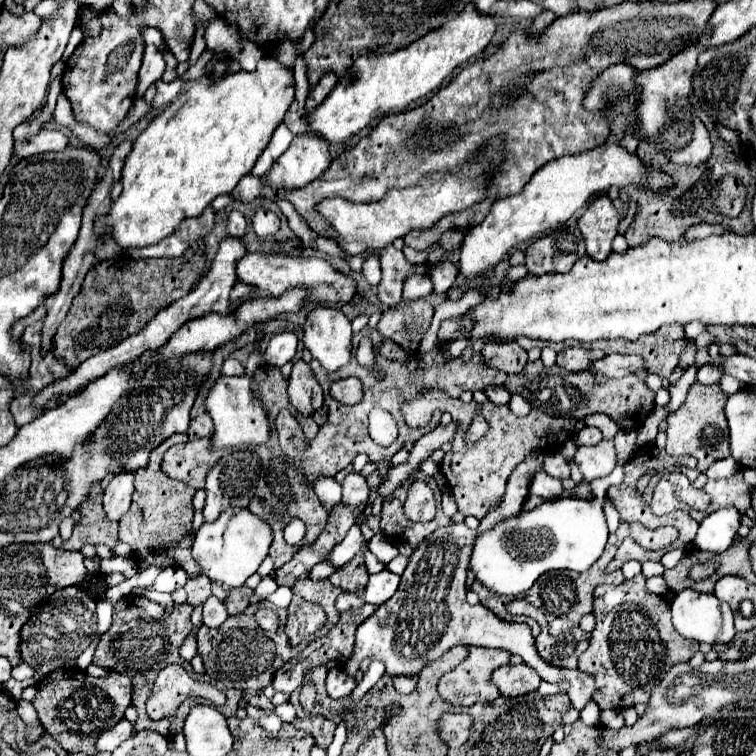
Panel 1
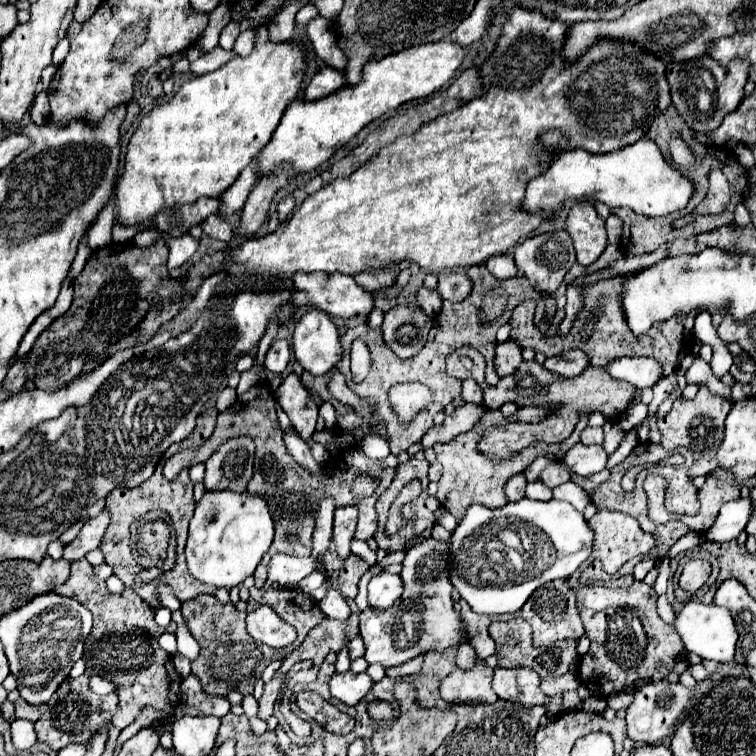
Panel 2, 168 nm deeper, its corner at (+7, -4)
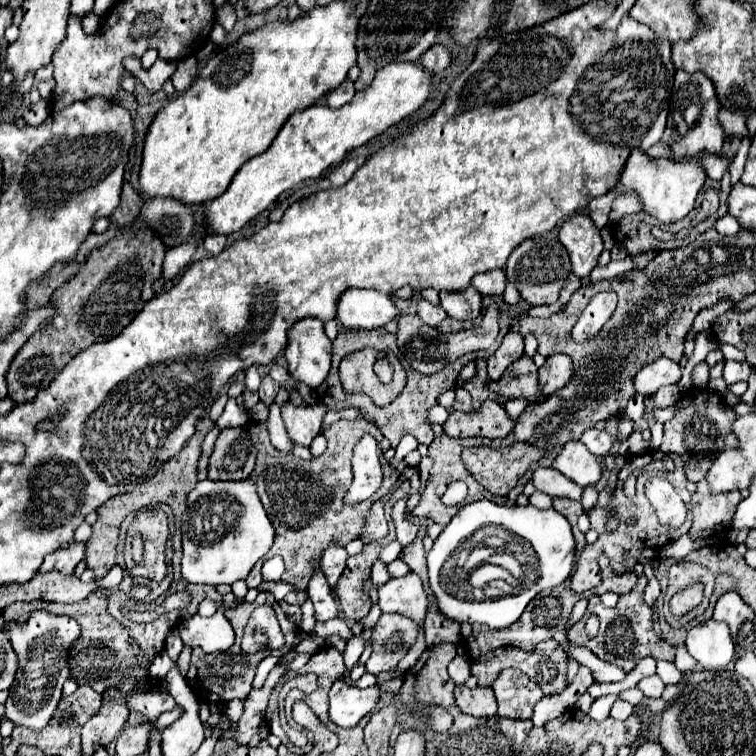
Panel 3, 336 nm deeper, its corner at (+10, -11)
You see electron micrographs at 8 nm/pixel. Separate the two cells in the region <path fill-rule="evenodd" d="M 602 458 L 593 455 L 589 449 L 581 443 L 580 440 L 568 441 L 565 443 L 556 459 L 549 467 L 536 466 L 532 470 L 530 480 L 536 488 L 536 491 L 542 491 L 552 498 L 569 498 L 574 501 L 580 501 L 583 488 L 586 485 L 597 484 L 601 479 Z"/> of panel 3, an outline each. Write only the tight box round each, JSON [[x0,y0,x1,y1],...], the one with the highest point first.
[[552,440,602,488],[530,466,583,501]]

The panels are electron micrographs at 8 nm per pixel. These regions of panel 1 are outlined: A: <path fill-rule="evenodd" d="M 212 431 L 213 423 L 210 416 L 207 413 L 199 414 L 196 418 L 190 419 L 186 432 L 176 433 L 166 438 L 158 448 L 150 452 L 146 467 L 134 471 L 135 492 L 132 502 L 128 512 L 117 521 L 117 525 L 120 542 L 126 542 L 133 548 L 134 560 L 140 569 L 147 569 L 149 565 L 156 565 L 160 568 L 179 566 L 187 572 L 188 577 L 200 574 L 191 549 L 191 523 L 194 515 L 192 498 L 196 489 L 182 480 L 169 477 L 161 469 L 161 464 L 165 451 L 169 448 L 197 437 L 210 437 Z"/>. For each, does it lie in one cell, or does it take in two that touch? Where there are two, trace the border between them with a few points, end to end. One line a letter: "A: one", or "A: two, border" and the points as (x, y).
A: one

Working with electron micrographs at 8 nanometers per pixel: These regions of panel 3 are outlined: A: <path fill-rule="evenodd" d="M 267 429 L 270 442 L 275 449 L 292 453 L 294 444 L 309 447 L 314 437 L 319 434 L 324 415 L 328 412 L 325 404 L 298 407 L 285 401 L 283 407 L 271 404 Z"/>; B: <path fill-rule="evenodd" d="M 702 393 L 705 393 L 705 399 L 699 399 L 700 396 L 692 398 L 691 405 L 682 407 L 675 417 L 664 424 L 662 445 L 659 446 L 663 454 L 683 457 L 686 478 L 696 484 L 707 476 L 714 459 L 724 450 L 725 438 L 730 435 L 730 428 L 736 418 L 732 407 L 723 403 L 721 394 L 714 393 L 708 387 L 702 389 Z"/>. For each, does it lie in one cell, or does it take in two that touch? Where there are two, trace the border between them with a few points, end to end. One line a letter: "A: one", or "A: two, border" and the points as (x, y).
A: two, border (280, 408), (279, 414), (286, 433), (294, 443)
B: one

